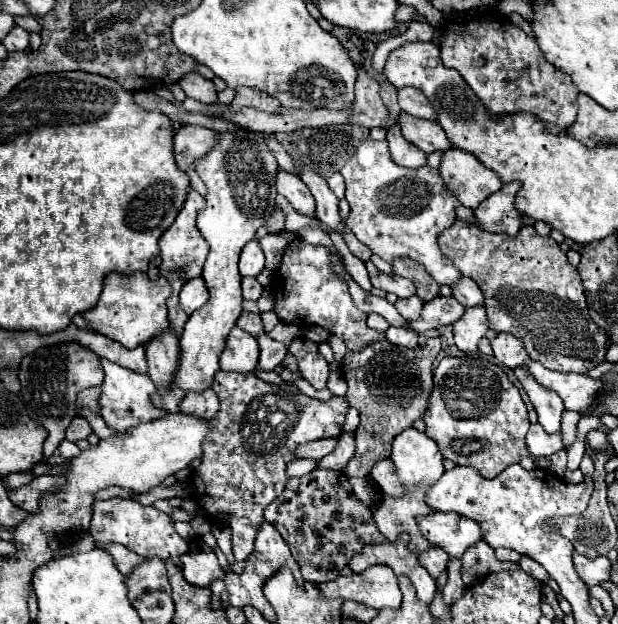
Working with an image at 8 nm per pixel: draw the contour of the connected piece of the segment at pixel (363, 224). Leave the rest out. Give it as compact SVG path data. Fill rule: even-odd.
M368 138L340 174L346 180L346 200L350 204L346 226L362 244L386 262L408 256L424 264L438 284L454 284L460 278L456 266L450 264L438 246L438 236L456 222L454 208L460 204L448 194L450 190L446 190L438 170L430 166L418 170L400 168L392 162L386 140L376 142Z

